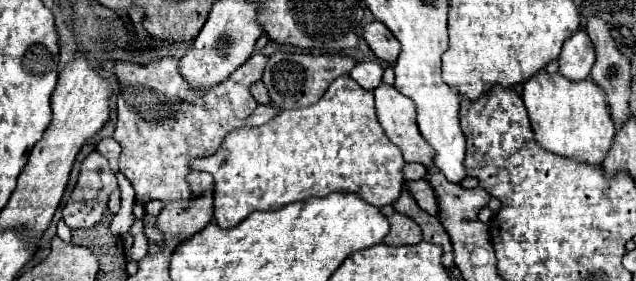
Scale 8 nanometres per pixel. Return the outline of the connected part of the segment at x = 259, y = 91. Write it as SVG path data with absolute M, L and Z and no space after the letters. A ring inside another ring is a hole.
M259 80L251 86L251 96L259 102L259 104L269 104L269 94L267 94L267 86Z

